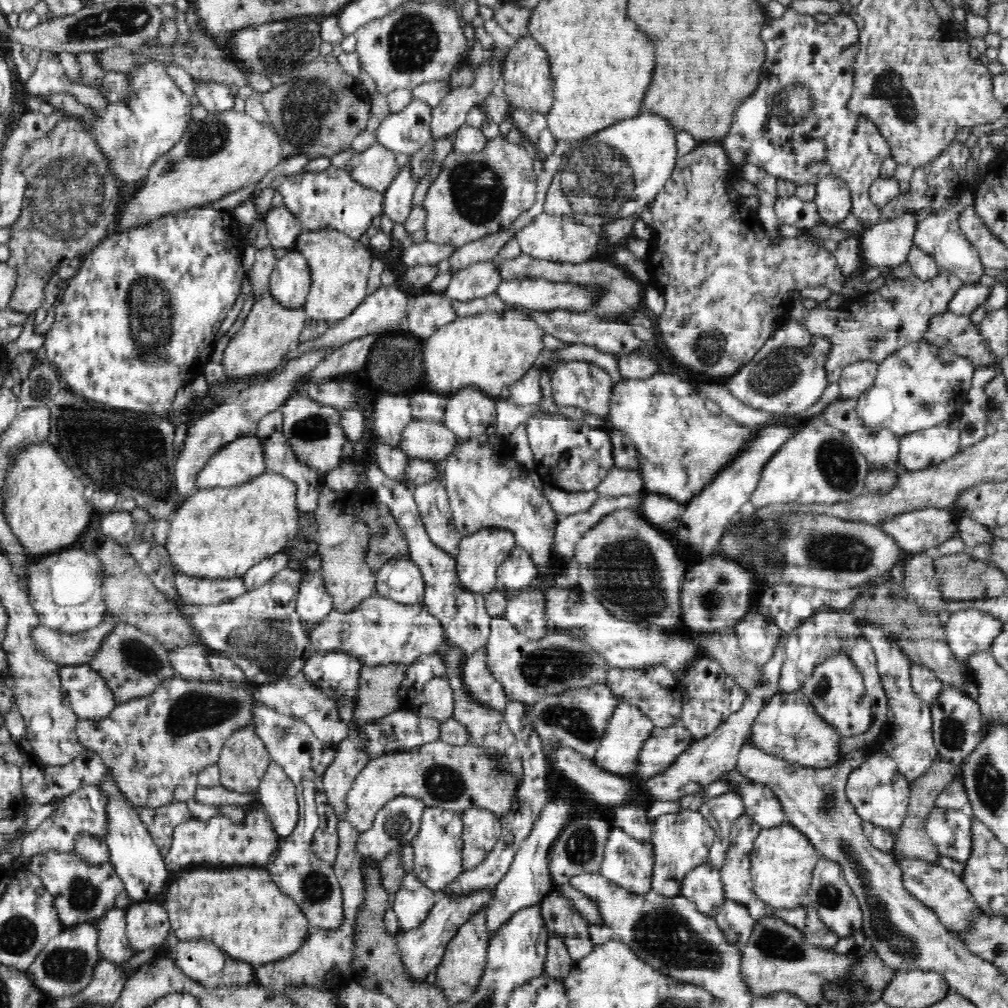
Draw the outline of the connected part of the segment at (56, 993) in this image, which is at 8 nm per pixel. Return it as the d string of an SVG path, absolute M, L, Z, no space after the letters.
M92 923L66 927L61 934L52 938L34 959L26 972L33 987L51 998L72 996L82 993L94 979L94 970L101 960L97 951L97 928Z

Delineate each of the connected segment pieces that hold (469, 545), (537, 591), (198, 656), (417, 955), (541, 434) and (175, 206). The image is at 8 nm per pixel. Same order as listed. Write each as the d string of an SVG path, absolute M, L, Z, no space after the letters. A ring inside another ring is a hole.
M488 527L463 537L459 542L456 556L456 580L459 586L484 596L498 588L497 569L515 546L514 533L510 529Z
M532 582L508 601L505 613L502 615L512 627L532 640L541 639L549 632L543 618L545 592L538 586L535 588Z
M190 644L184 648L168 649L177 676L192 681L220 681L222 678L210 667L206 654L209 652L204 644Z
M476 891L474 894L460 896L460 899L448 899L440 895L430 914L416 929L410 929L406 933L398 933L396 936L398 955L406 975L412 980L424 981L431 970L437 969L441 964L447 945L457 934L460 926L476 915L485 906L489 906L492 900L492 892Z
M535 415L526 422L530 449L534 453L534 470L544 484L566 492L588 492L596 490L608 472L615 467L612 443L608 433L588 425L581 418L577 421L564 416Z
M232 109L199 121L191 120L179 143L159 156L147 172L146 180L136 185L133 197L127 199L116 231L142 226L162 213L205 207L231 192L258 183L281 160L282 141L274 125L255 120Z

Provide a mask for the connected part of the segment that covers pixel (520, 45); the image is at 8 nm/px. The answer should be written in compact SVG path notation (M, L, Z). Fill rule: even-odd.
M525 34L515 39L515 43L509 47L503 63L501 64L504 73L504 93L510 102L511 107L516 107L530 112L538 112L546 116L551 110L554 98L552 88L552 76L550 76L550 64L548 64L548 54L542 50L542 45L532 38L532 35Z

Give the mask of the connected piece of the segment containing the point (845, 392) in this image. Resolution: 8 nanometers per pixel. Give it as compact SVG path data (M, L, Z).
M870 360L856 361L843 368L839 378L840 399L857 399L872 385L877 375L878 363Z

